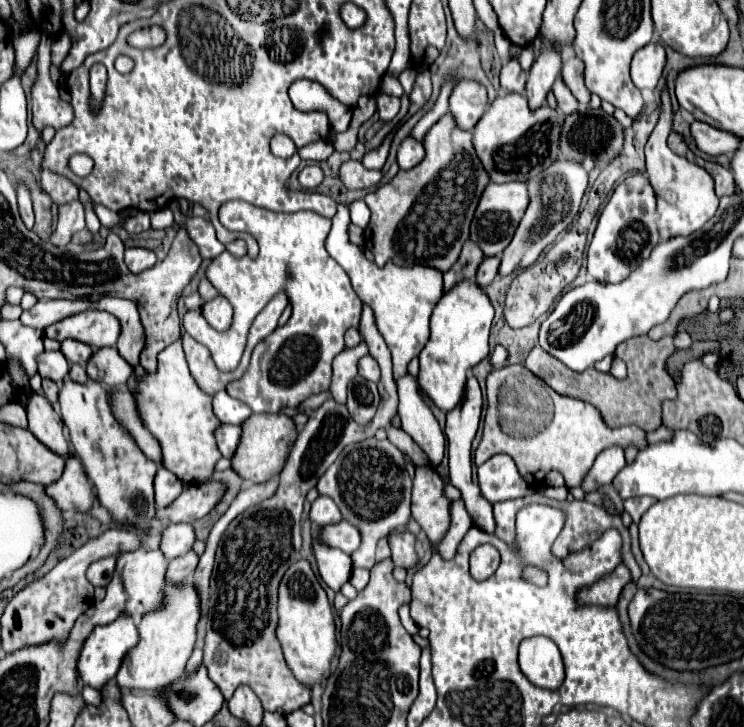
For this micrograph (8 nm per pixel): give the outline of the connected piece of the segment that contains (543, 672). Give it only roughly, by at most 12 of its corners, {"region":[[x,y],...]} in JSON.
{"region":[[545,636],[524,639],[518,663],[534,686],[564,682],[561,653]]}

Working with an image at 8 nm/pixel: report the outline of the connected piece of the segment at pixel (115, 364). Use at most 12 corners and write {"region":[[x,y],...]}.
{"region":[[98,348],[86,374],[108,388],[120,388],[132,366],[116,348]]}

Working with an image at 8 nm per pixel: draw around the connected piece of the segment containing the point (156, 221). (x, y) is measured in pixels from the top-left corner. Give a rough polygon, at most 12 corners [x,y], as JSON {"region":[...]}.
{"region":[[168,208],[152,212],[152,228],[166,230],[174,224]]}

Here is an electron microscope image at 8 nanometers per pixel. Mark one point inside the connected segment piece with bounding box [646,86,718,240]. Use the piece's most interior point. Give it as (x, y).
(686, 199)

